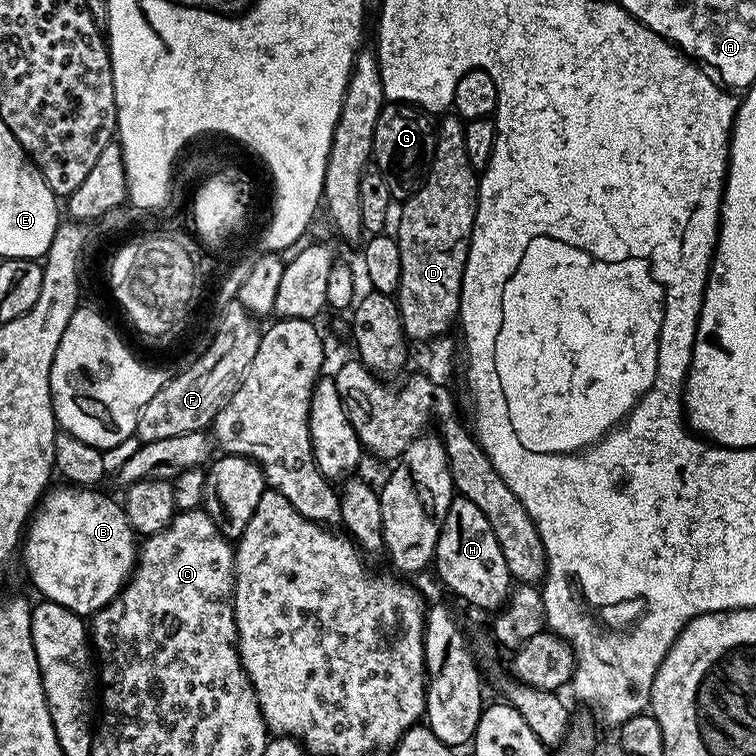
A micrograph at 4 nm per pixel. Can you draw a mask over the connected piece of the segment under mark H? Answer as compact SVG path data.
M456 494L450 502L449 512L445 516L444 525L437 538L435 568L441 580L454 595L461 596L466 603L477 604L480 608L492 608L491 610L503 608L508 603L508 594L514 587L512 575L506 566L506 558L502 556L502 546L498 544L498 538L494 536L490 522L486 522L486 514L482 514L482 510L478 510L478 506L470 502L470 498L459 494Z

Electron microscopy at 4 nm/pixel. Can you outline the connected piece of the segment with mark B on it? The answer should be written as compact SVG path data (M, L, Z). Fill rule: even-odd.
M79 486L49 487L44 493L22 540L22 556L28 567L32 584L49 604L66 606L82 618L91 617L99 608L105 608L128 583L138 563L138 536L123 507L108 496L92 488Z

